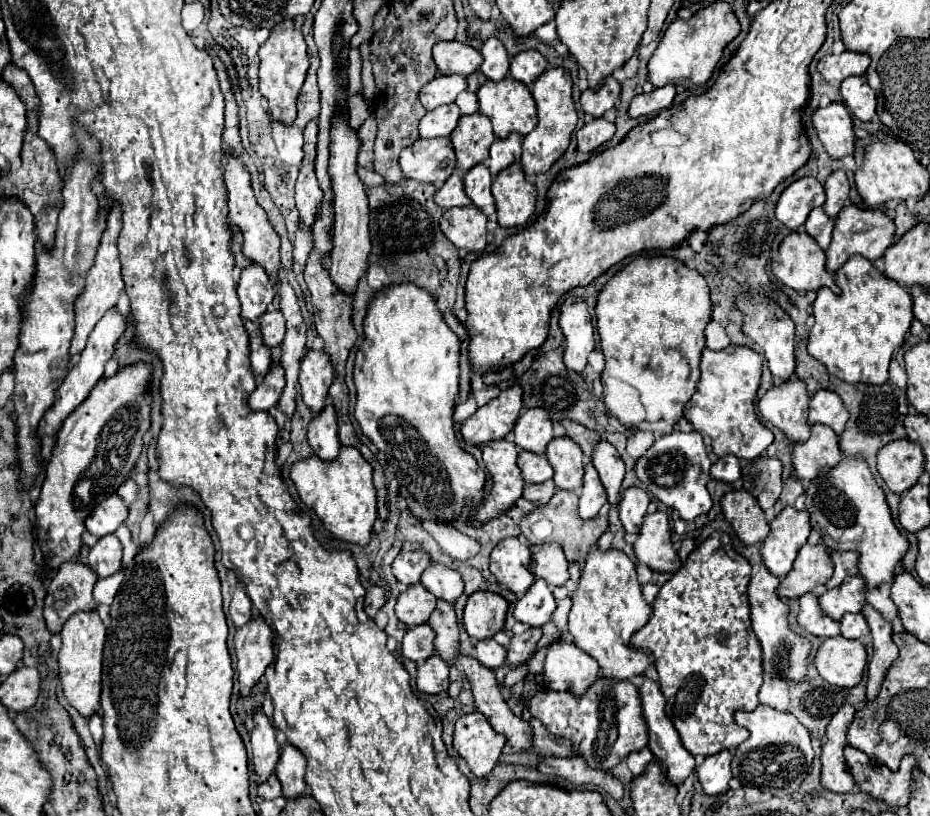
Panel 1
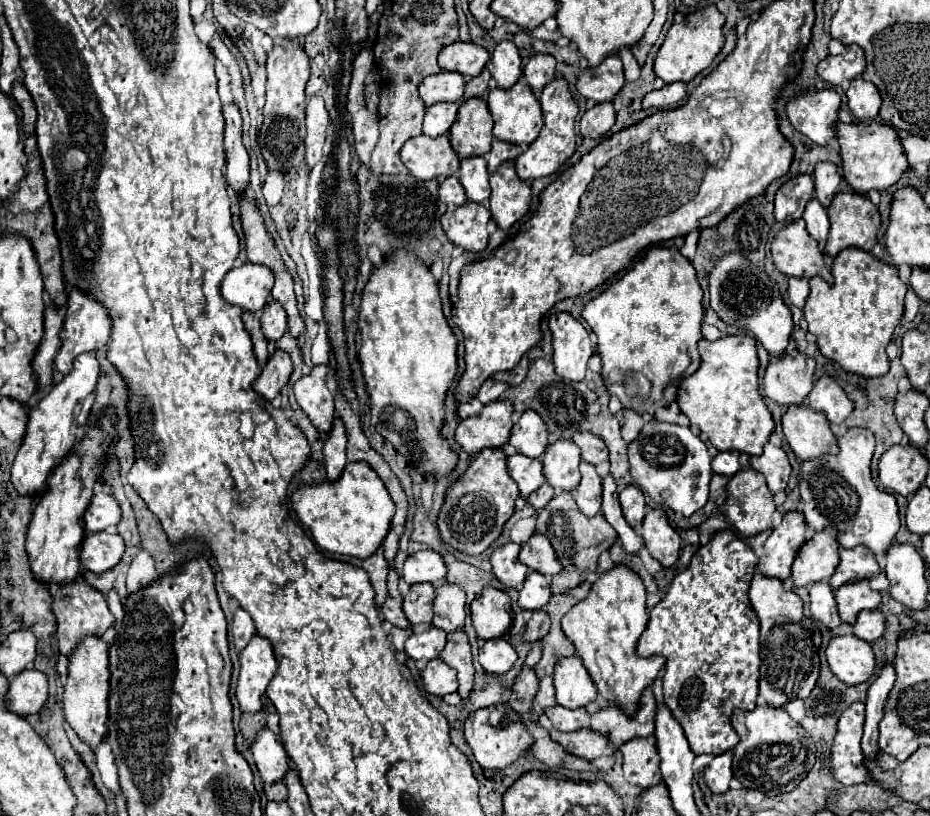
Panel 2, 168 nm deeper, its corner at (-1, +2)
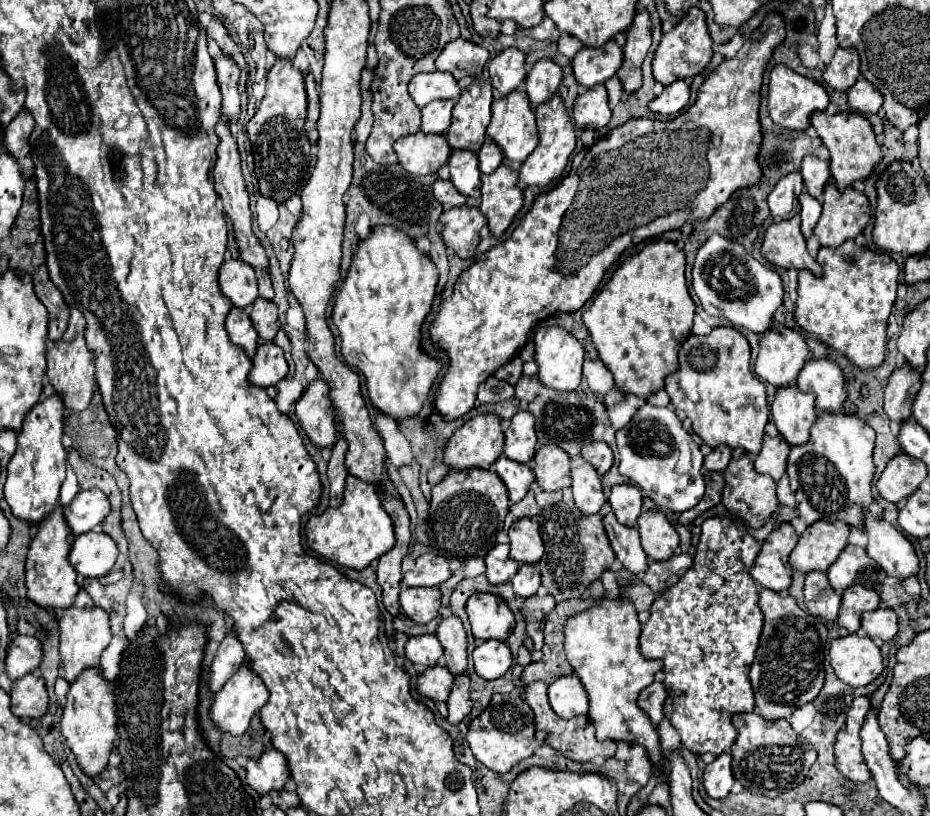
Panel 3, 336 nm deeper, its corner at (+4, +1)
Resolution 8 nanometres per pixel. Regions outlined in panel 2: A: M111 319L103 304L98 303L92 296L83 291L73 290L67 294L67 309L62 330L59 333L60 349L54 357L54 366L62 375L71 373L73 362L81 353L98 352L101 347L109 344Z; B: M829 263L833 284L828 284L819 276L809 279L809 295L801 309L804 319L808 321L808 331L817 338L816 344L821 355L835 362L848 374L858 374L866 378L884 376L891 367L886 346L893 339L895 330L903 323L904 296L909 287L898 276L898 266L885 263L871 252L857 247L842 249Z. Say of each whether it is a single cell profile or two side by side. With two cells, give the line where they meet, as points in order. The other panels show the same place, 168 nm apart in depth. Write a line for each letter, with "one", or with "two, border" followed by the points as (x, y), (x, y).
A: one
B: one

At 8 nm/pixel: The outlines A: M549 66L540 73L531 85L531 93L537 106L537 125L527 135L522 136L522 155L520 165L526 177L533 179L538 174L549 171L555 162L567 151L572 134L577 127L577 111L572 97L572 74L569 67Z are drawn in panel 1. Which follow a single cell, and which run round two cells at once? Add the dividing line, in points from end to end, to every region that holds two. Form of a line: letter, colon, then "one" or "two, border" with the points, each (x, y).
A: one

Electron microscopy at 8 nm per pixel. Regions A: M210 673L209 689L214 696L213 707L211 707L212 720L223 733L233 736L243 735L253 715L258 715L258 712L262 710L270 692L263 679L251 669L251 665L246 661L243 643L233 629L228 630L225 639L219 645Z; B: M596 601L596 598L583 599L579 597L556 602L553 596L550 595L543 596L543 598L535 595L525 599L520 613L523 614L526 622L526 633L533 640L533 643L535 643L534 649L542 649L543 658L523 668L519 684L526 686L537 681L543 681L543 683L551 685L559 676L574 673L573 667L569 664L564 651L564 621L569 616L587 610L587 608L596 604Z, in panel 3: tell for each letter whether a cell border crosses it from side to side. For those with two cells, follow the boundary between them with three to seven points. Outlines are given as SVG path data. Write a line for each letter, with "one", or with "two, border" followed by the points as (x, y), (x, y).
A: two, border (246, 661), (229, 677), (213, 694)
B: two, border (556, 602), (545, 614), (542, 648)

